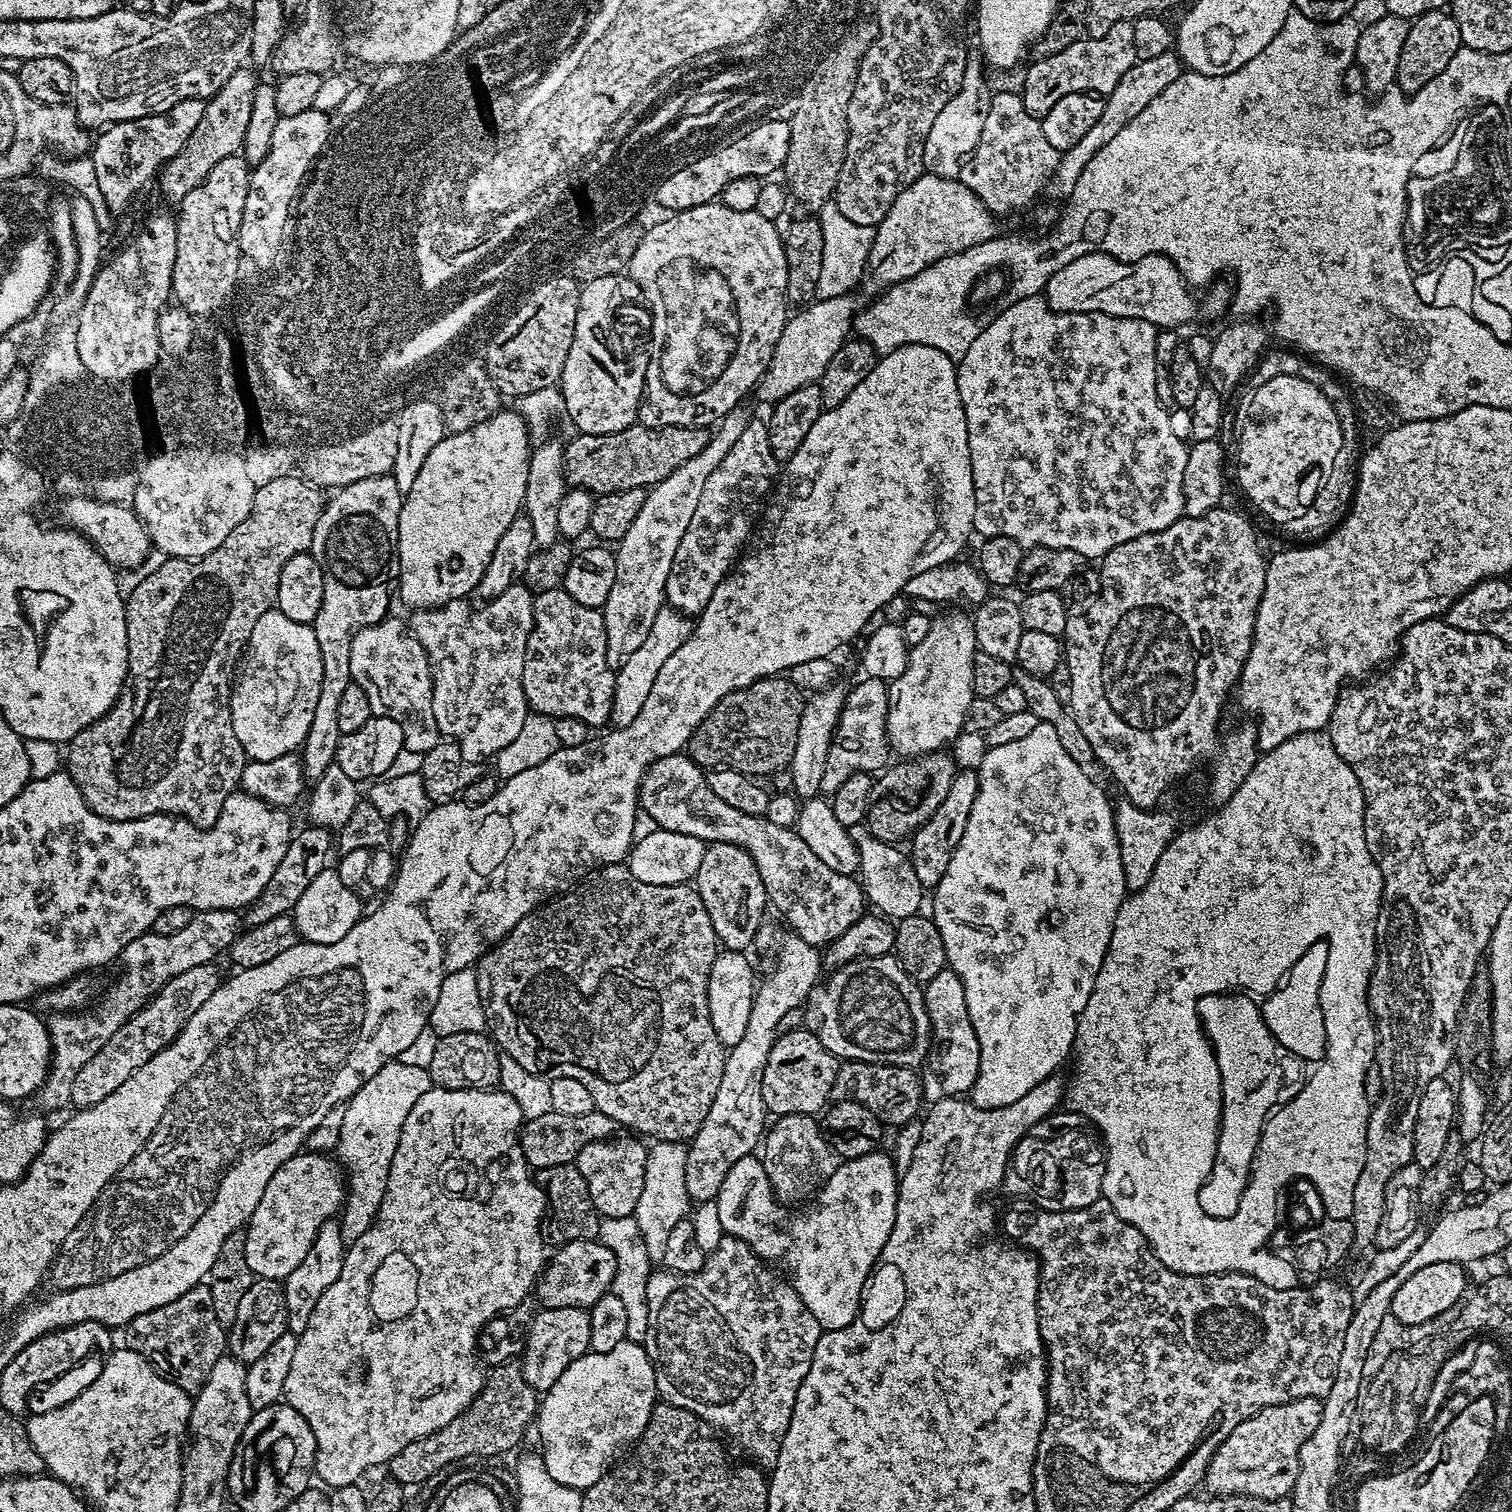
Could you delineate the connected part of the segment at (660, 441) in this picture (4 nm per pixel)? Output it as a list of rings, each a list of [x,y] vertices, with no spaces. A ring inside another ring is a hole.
[[[639,422],[614,434],[573,435],[572,441],[564,444],[564,478],[573,488],[587,488],[596,496],[631,488],[649,489],[662,482],[682,462],[690,462],[706,446],[710,435],[708,428],[686,426],[662,426],[647,428]]]

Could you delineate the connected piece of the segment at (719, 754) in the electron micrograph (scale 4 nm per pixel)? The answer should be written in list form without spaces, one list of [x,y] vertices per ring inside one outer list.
[[[784,674],[767,676],[745,688],[736,688],[726,694],[726,698],[722,698],[722,702],[718,702],[718,706],[706,714],[706,718],[702,718],[688,740],[687,755],[704,770],[733,768],[753,778],[765,778],[771,772],[780,772],[783,768],[785,771],[794,758],[794,746],[798,746],[798,726],[802,722],[805,703],[805,693]]]

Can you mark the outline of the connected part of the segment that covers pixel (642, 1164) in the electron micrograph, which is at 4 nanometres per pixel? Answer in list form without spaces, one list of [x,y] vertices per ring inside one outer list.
[[[620,1134],[611,1140],[595,1140],[590,1142],[590,1146],[582,1146],[574,1162],[582,1178],[586,1178],[586,1186],[590,1186],[590,1199],[594,1201],[596,1211],[601,1217],[631,1216],[638,1206],[638,1198],[641,1197],[649,1145],[635,1135],[624,1135],[628,1136]]]

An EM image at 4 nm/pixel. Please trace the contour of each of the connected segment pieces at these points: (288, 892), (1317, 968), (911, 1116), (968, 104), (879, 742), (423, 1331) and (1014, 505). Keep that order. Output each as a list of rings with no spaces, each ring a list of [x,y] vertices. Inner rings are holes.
[[[309,825],[308,828],[300,829],[293,835],[288,843],[286,853],[283,854],[281,862],[274,870],[273,877],[266,884],[266,889],[255,900],[248,905],[243,913],[242,920],[247,927],[262,926],[265,922],[270,922],[272,918],[285,916],[296,908],[302,893],[314,882],[314,878],[321,873],[322,869],[327,867],[328,854],[330,852],[331,831],[326,828],[320,828],[316,825]]]
[[[1321,942],[1310,950],[1311,955],[1317,956],[1317,960],[1308,960],[1307,955],[1299,956],[1283,981],[1285,984],[1277,992],[1270,993],[1260,1004],[1260,1013],[1270,1034],[1274,1034],[1274,1038],[1278,1038],[1278,1042],[1282,1042],[1286,1050],[1290,1050],[1298,1059],[1305,1062],[1323,1060],[1324,1051],[1328,1048],[1326,1026],[1320,1005],[1320,987],[1322,986],[1322,974],[1326,970],[1328,949],[1329,945]]]
[[[846,1060],[837,1067],[832,1096],[837,1101],[857,1100],[868,1107],[884,1126],[901,1126],[917,1119],[916,1111],[922,1105],[920,1077],[913,1069],[861,1060]]]
[[[974,52],[968,60],[966,58],[963,61],[963,66],[963,74],[960,75],[955,90],[949,95],[947,102],[943,104],[942,110],[938,112],[938,117],[934,118],[926,142],[923,144],[923,166],[929,175],[952,179],[959,175],[962,164],[978,144],[978,138],[981,137],[982,128],[985,126],[986,116],[990,110],[990,102],[994,94],[986,80],[984,74],[986,68],[980,54]]]
[[[860,678],[860,681],[852,689],[850,687],[847,689],[844,698],[844,709],[836,727],[836,734],[832,737],[830,754],[826,758],[826,771],[822,774],[821,793],[834,793],[838,790],[838,786],[842,786],[842,782],[846,782],[846,778],[852,777],[853,774],[862,774],[863,772],[876,774],[889,763],[890,745],[888,743],[888,731],[886,730],[887,713],[888,684],[885,681]]]
[[[433,1086],[422,1098],[418,1098],[414,1110],[402,1126],[402,1138],[398,1138],[398,1150],[394,1150],[394,1162],[390,1162],[390,1178],[386,1182],[386,1194],[378,1210],[375,1222],[358,1238],[358,1242],[347,1245],[342,1262],[342,1274],[338,1274],[334,1286],[318,1298],[306,1330],[295,1337],[296,1349],[288,1360],[288,1369],[284,1372],[283,1399],[314,1430],[316,1439],[315,1475],[328,1483],[329,1489],[341,1488],[347,1484],[357,1483],[363,1472],[371,1468],[387,1465],[389,1460],[398,1454],[410,1442],[426,1438],[442,1426],[450,1426],[458,1414],[465,1412],[476,1400],[476,1395],[484,1389],[486,1368],[477,1349],[477,1340],[484,1324],[496,1316],[511,1313],[535,1289],[540,1273],[546,1263],[546,1241],[542,1231],[542,1221],[546,1216],[544,1192],[536,1185],[533,1173],[522,1154],[518,1143],[518,1133],[526,1117],[522,1106],[512,1093],[493,1088],[444,1089]]]
[[[1043,295],[1026,296],[1021,300],[1012,300],[1009,308],[1004,308],[988,325],[977,331],[974,342],[970,342],[970,350],[955,365],[954,375],[958,382],[958,394],[962,398],[962,410],[966,414],[966,430],[970,438],[970,466],[974,474],[974,529],[981,532],[981,537],[1005,536],[1014,538],[1014,542],[1021,544],[1024,549],[1030,548],[1061,548],[1062,550],[1074,550],[1082,558],[1096,556],[1102,558],[1114,546],[1122,546],[1122,542],[1130,542],[1142,534],[1150,534],[1158,530],[1166,530],[1166,526],[1173,524],[1175,520],[1184,515],[1184,495],[1182,494],[1182,474],[1186,474],[1186,458],[1189,445],[1174,435],[1174,429],[1170,426],[1168,417],[1169,409],[1162,403],[1156,393],[1156,337],[1158,330],[1150,322],[1142,318],[1118,318],[1101,312],[1055,312],[1048,305]]]

